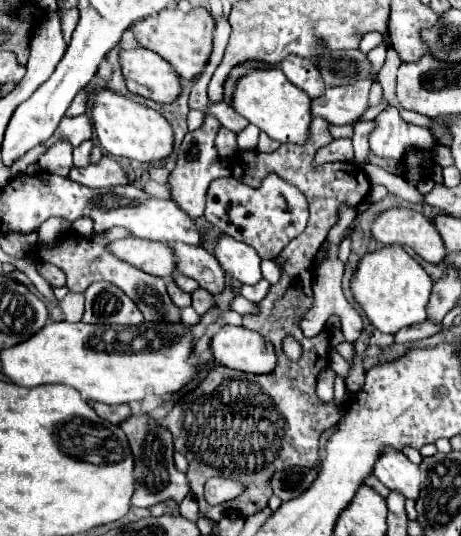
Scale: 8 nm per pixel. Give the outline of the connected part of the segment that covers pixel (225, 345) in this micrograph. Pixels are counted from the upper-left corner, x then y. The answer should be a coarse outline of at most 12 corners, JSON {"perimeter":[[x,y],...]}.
{"perimeter":[[245,327],[212,336],[216,362],[240,372],[268,374],[272,342]]}

